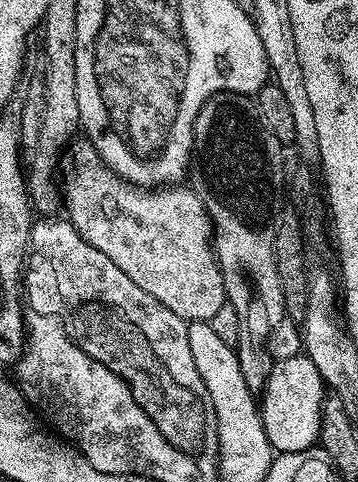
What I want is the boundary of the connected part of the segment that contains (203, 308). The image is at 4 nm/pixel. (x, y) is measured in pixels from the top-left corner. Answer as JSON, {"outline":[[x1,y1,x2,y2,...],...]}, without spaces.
{"outline":[[79,137,67,144,61,156,61,203,65,208,66,218,77,229,77,233,81,233,81,237,85,237,85,241,89,241,89,245,93,245,95,249,101,249,101,253,105,253,105,257,109,257,109,261,113,261,113,265,117,265,121,269,121,273,125,273,125,277,129,277,129,281,133,281,133,285,141,285,141,289,145,289,145,293,149,293,154,299,161,301,161,305,173,309,173,313,177,313,177,317,181,317,184,321,210,321,213,313,217,313,217,309,221,309,221,305,227,302,227,290,219,272,219,263,215,260,211,219,207,215,205,205,196,197,190,186,168,185,158,189,148,189,126,183,120,175,113,173,113,169,109,169,109,165,105,165,105,161,97,153,97,149,90,139]]}

